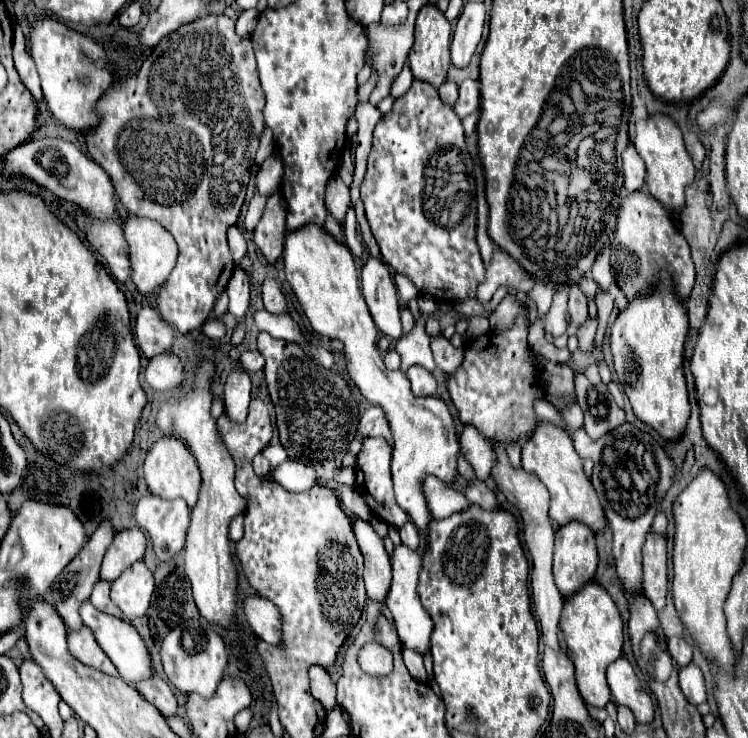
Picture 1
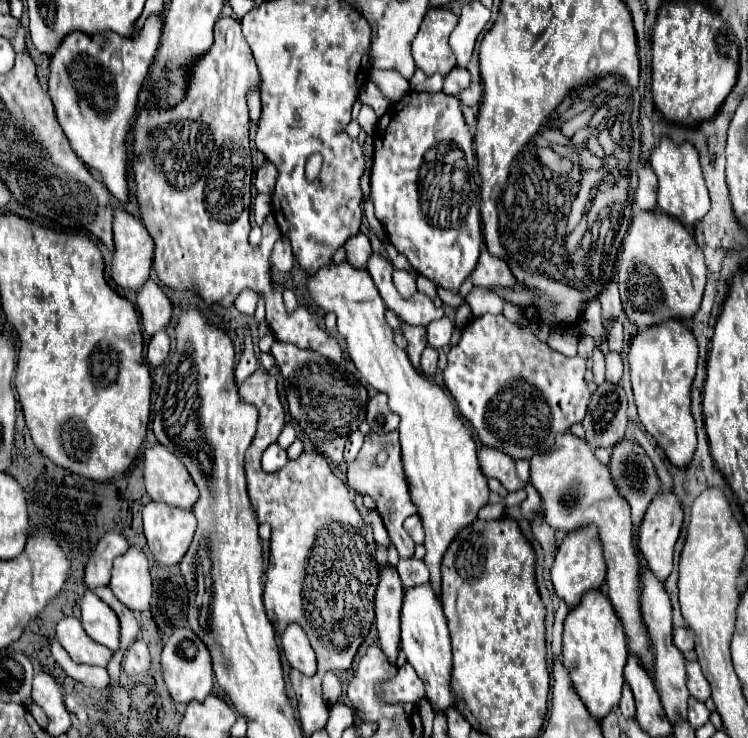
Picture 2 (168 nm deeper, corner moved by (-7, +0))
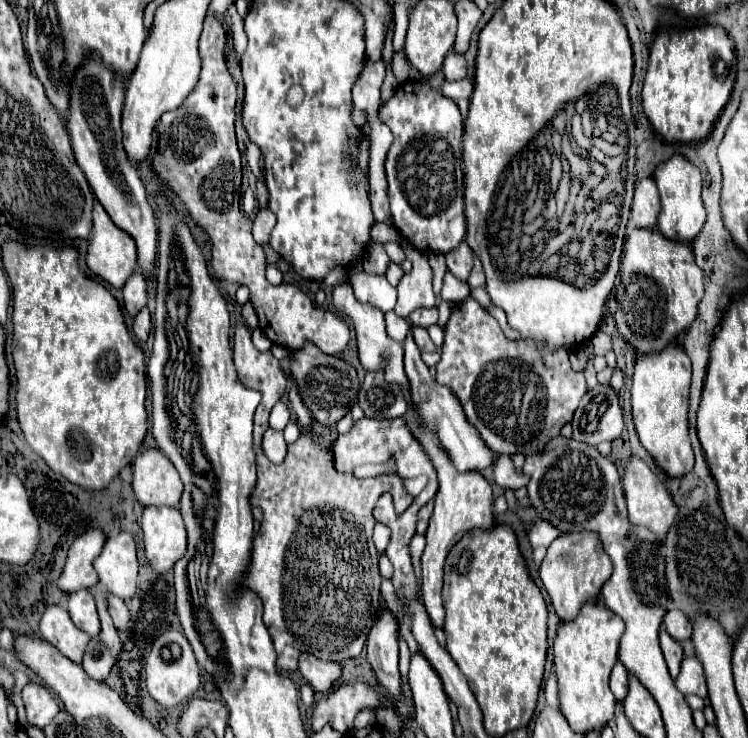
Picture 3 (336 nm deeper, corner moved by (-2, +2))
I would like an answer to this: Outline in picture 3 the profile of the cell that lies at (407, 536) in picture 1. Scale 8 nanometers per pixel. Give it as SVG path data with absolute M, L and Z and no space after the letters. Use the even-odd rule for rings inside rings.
M428 501L428 503L420 509L420 513L418 513L418 527L416 527L416 531L418 531L420 535L424 535L426 529L428 529L428 521L430 521L432 509L434 509L434 501Z

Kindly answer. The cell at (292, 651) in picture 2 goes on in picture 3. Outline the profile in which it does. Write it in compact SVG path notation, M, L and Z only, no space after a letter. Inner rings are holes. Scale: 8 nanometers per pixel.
M302 653L300 655L300 673L310 683L314 691L328 693L342 675L342 665L334 661L322 661L314 655Z

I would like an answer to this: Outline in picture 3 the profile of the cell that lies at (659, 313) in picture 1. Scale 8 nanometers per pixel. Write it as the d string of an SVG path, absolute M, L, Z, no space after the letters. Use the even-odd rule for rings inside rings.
M672 343L666 351L636 359L632 377L632 415L644 449L670 477L684 477L694 467L694 453L688 439L688 391L692 367L682 347Z

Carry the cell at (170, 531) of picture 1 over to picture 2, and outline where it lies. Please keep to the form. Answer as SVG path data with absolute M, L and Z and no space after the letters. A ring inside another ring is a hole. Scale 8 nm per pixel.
M151 501L143 507L143 527L153 559L167 567L177 565L187 553L197 521L191 511Z

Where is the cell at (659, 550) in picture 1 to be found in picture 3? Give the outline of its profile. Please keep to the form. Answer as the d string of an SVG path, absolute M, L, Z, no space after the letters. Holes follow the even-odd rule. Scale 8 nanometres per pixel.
M630 455L624 463L624 495L626 495L626 503L628 503L628 517L632 525L642 525L648 527L650 531L654 531L654 535L658 539L664 539L664 535L668 533L668 529L672 527L678 507L674 505L670 493L666 491L666 487L662 485L662 481L650 471L650 467L636 455Z

